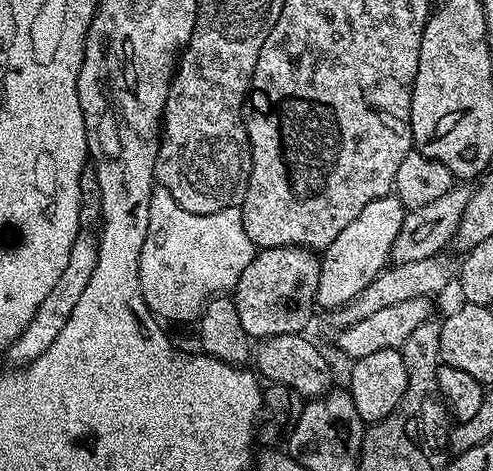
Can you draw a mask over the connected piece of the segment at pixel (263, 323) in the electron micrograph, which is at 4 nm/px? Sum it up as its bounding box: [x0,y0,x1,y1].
[235,247,321,340]

